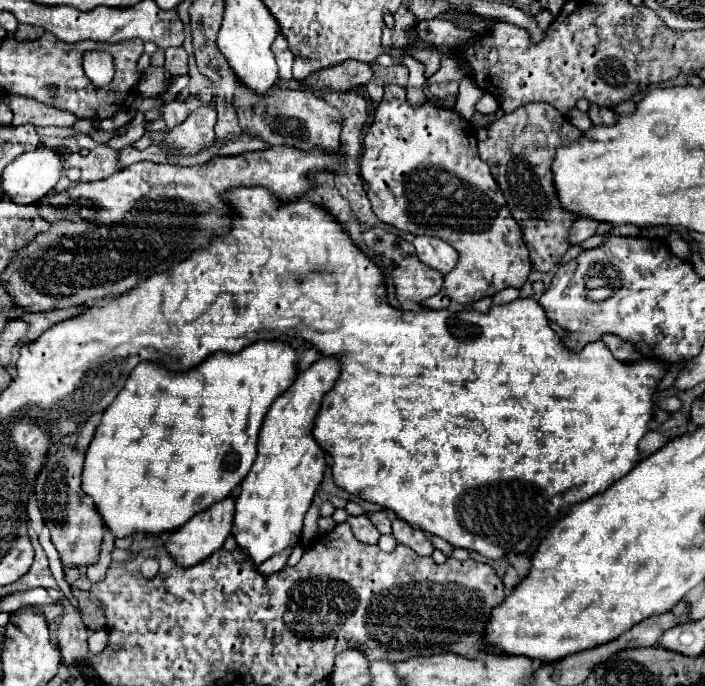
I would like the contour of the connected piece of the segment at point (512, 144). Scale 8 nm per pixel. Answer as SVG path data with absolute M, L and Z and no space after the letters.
M528 103L488 125L488 137L478 143L478 155L490 165L490 171L506 197L506 205L522 231L524 223L530 221L564 223L564 229L570 231L570 225L576 221L576 217L560 209L560 201L552 185L550 165L556 147L574 143L578 137L580 131L568 121L568 117L548 103Z

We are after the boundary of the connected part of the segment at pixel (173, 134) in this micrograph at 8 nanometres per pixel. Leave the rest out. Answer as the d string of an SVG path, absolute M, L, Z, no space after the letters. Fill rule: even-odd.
M202 105L200 109L192 111L182 125L178 125L166 133L164 145L178 149L182 155L194 155L202 147L212 145L212 141L216 139L214 125L216 125L214 107Z

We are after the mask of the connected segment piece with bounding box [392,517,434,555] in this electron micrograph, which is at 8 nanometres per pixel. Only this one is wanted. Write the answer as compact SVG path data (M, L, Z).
M398 517L392 521L392 529L394 529L392 535L394 535L394 539L396 539L398 543L402 543L402 545L414 549L418 555L432 555L434 545L432 545L432 541L426 537L426 533L422 533L420 529L410 527L406 521L402 521L402 519L398 519Z

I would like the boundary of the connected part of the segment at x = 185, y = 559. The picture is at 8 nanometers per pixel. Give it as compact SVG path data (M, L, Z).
M226 497L224 501L220 501L214 507L194 515L186 525L176 529L170 535L166 549L168 549L168 553L172 555L172 559L176 561L178 567L194 567L196 563L202 563L204 559L208 559L214 551L218 551L224 545L226 537L232 531L232 519L234 519L234 499Z

